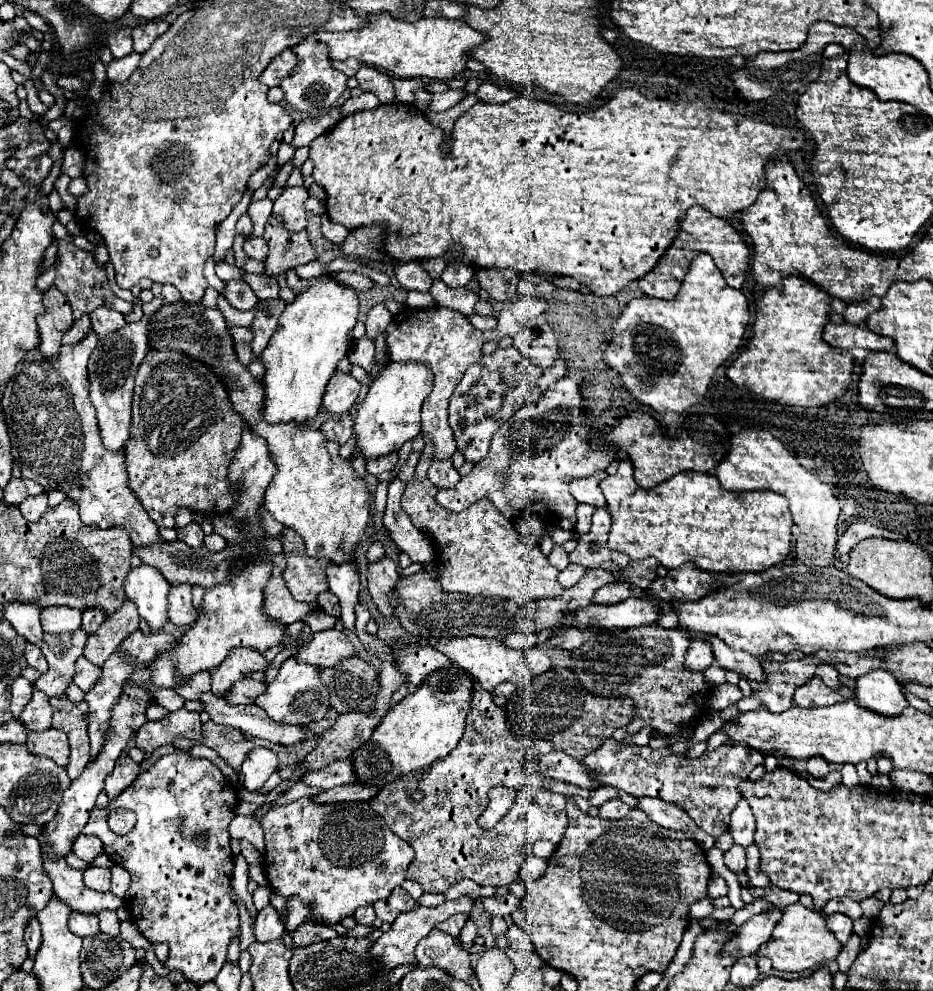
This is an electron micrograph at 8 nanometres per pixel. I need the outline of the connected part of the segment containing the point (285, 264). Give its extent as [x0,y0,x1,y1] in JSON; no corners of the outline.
[265,218,315,278]

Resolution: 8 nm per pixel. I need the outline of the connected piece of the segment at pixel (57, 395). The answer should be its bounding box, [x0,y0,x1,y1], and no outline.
[3,330,159,546]

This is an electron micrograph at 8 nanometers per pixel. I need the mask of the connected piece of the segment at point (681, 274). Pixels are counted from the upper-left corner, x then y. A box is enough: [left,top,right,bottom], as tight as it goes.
[639,206,749,300]

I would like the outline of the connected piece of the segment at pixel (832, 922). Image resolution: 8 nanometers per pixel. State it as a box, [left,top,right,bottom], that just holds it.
[825,914,853,944]

